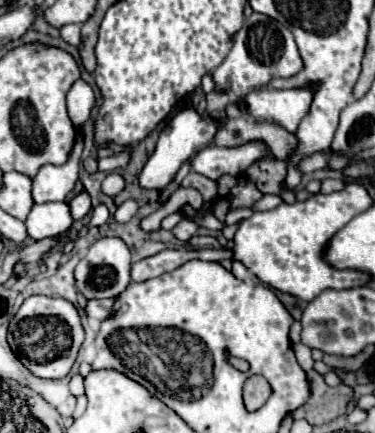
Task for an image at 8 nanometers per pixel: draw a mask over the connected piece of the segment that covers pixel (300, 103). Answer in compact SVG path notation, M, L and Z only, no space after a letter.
M256 90L246 96L248 114L254 120L272 120L294 132L306 110L310 108L312 90Z

